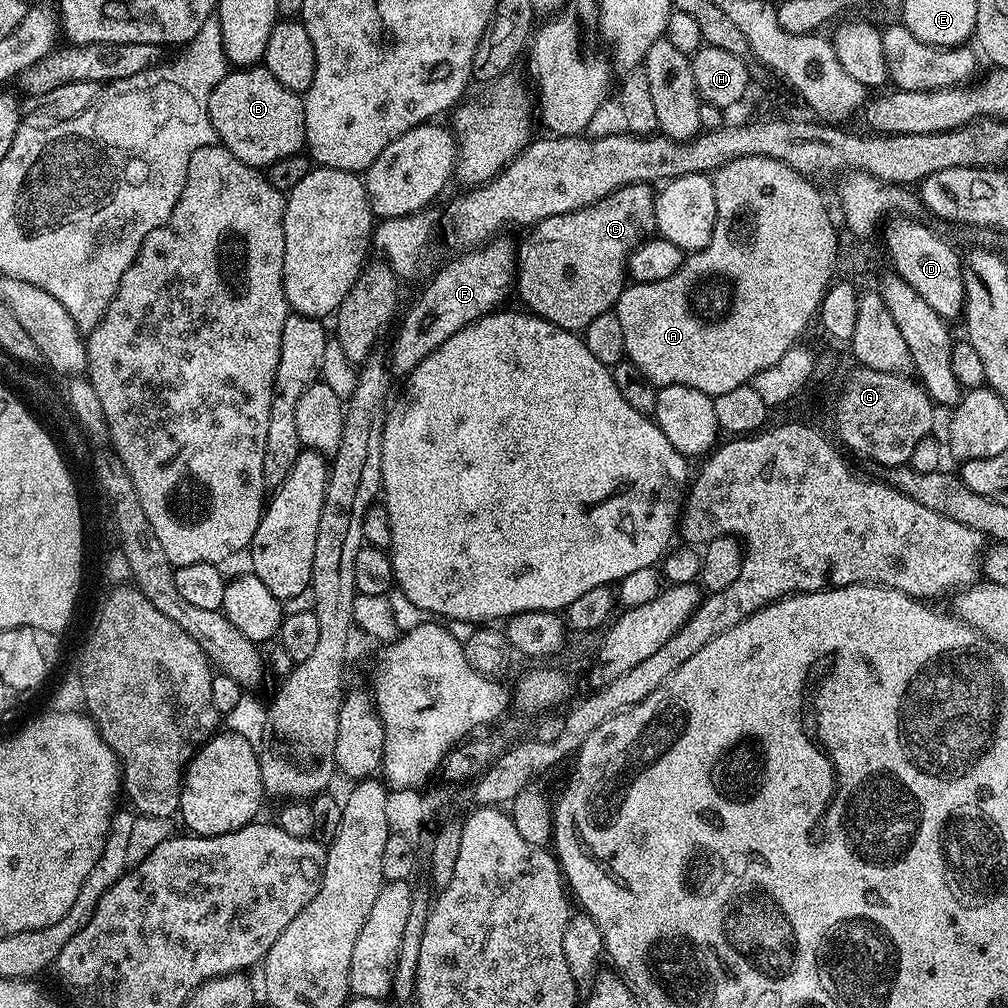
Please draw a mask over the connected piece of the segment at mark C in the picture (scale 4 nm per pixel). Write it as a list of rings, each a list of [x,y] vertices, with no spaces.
[[[626,184],[614,190],[609,196],[606,196],[594,202],[585,208],[579,208],[573,212],[566,214],[558,214],[540,221],[531,229],[532,232],[525,238],[524,242],[520,242],[518,246],[518,296],[525,300],[529,309],[535,310],[544,319],[554,322],[560,328],[569,330],[583,330],[590,322],[594,322],[594,318],[598,318],[598,314],[606,314],[613,311],[618,302],[618,298],[624,293],[626,287],[626,277],[628,276],[628,258],[644,243],[646,233],[644,233],[644,184]]]

